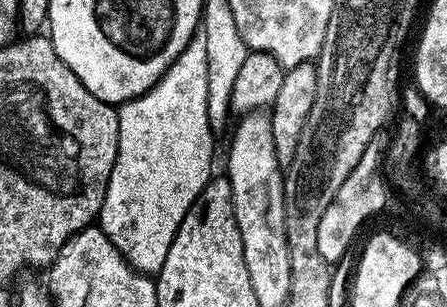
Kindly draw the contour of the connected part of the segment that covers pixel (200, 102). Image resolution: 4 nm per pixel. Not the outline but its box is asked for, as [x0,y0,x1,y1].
[96,33,216,276]

